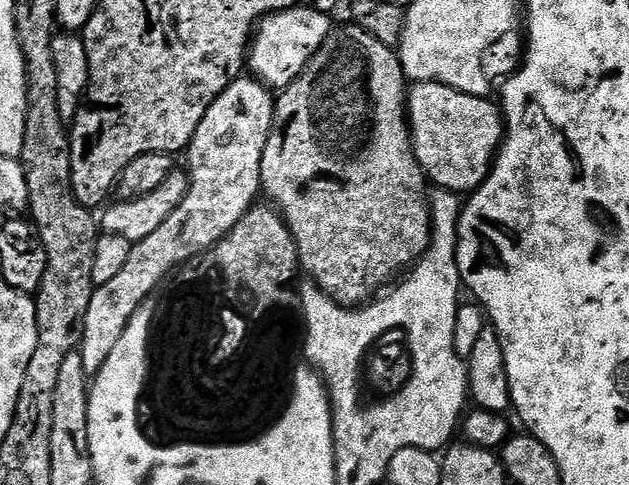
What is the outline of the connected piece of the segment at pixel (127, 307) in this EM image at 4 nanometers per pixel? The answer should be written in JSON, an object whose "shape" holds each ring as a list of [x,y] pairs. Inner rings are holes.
{"shape":[[[251,77],[235,79],[216,98],[214,105],[206,109],[206,117],[202,117],[194,137],[186,148],[186,156],[188,155],[186,173],[189,177],[186,197],[182,197],[178,209],[174,209],[174,213],[170,213],[170,217],[162,221],[162,225],[158,225],[158,229],[154,229],[150,237],[142,237],[133,243],[130,258],[126,260],[124,268],[111,281],[106,281],[106,285],[96,287],[92,292],[90,309],[86,309],[78,348],[82,357],[82,366],[86,368],[86,373],[90,377],[96,376],[102,369],[102,365],[106,365],[114,345],[118,345],[122,333],[126,333],[126,325],[130,325],[130,317],[134,317],[134,313],[138,313],[143,303],[157,294],[164,280],[176,268],[215,247],[216,242],[226,237],[230,229],[234,229],[234,225],[238,225],[240,218],[257,202],[256,194],[259,196],[262,191],[260,186],[262,153],[266,149],[266,141],[272,132],[272,119],[275,116],[276,104],[273,92]]]}

